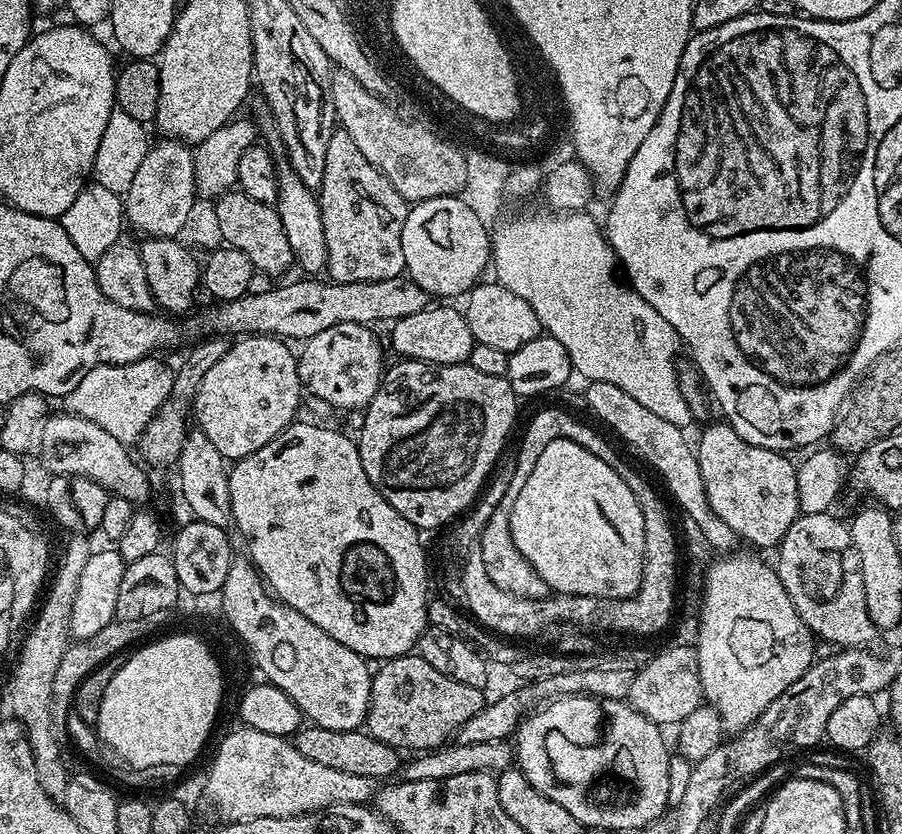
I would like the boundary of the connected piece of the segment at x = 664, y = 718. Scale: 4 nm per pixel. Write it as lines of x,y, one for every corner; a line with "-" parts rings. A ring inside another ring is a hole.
691,643
672,644
657,651
656,656
655,664
641,668
633,675
630,703
634,710
656,724
679,726
702,704
696,649

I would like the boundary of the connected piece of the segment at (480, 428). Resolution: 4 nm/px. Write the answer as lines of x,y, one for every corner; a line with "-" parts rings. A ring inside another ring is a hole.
401,359
396,363
400,364
383,373
373,400
363,409
364,425
358,433
362,470
366,470
366,478
370,478
382,498
417,530
448,526
473,507
491,477
516,424
518,397
507,378
482,374
466,362
427,364

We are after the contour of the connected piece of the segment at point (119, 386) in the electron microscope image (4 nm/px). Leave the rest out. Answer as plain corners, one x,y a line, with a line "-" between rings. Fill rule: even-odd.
149,358
129,364
100,364
70,394
63,397
67,411
81,416
94,426
102,426
106,434
114,434
118,442
132,446
144,435
146,426
156,417
156,412
172,394
173,369
167,368
160,358

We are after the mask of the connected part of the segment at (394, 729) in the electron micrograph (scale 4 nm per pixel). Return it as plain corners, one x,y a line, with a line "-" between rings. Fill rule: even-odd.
418,654
396,656
375,669
366,731
378,738
378,742
386,742
397,750
413,748
416,752
424,752
451,741
462,722
474,718
474,714
484,708
484,695
481,689
446,678
446,674
434,670
434,666

